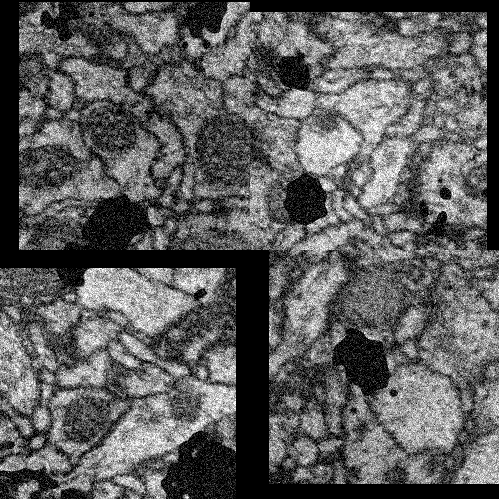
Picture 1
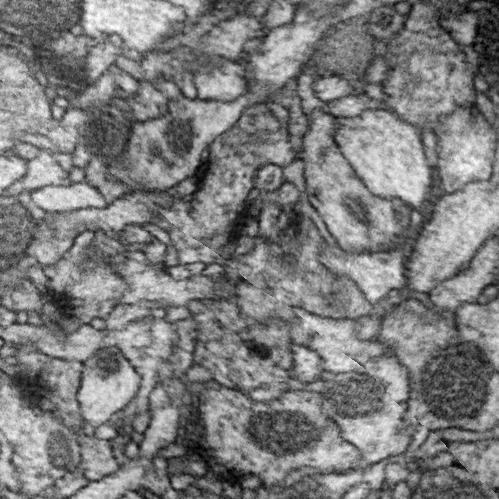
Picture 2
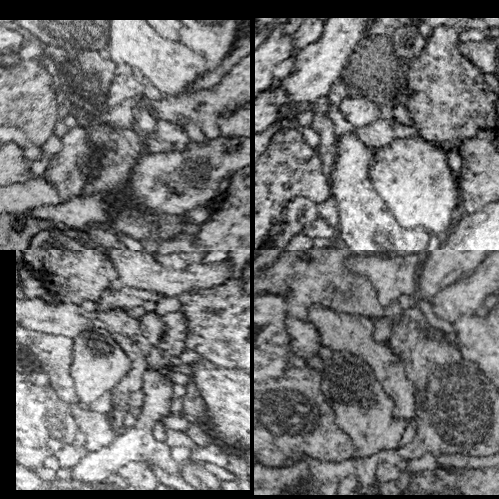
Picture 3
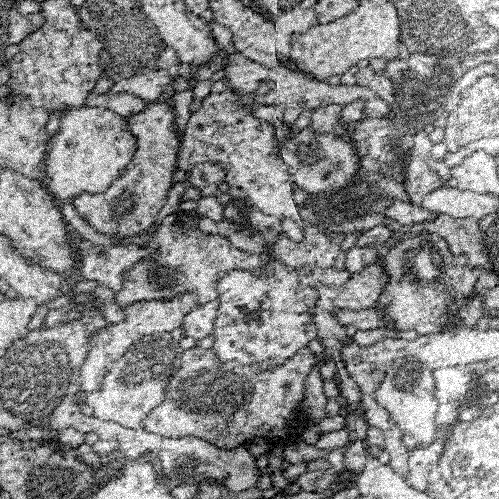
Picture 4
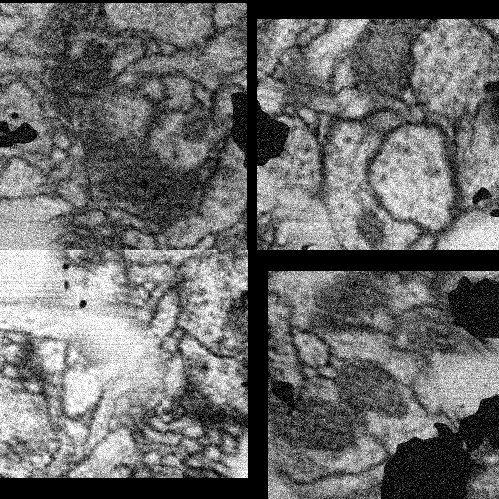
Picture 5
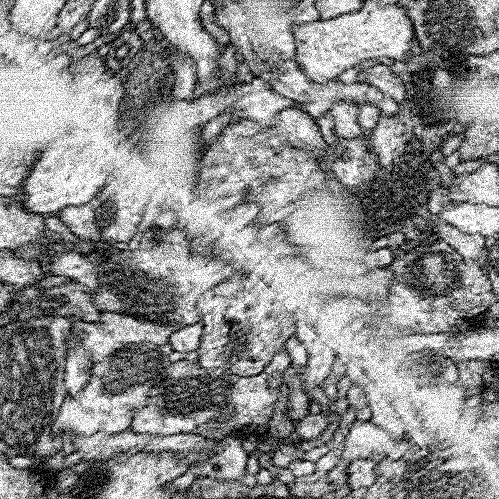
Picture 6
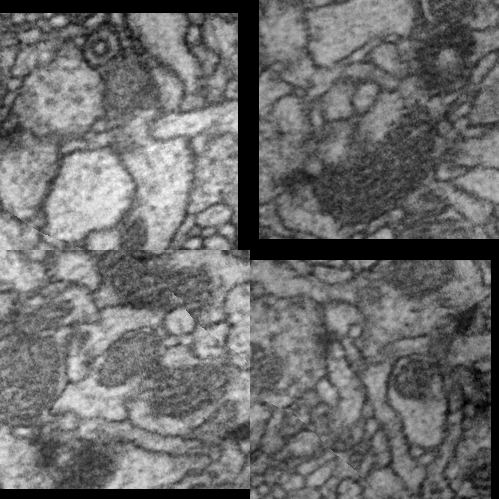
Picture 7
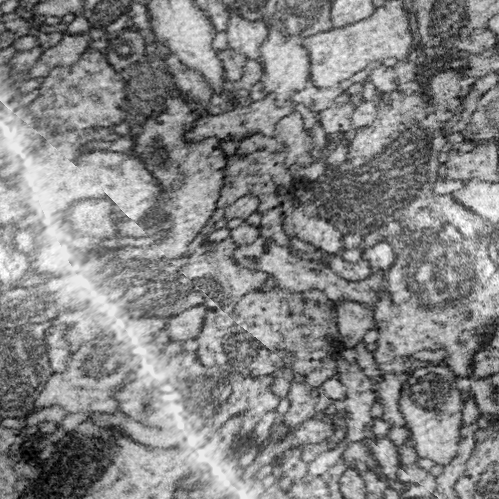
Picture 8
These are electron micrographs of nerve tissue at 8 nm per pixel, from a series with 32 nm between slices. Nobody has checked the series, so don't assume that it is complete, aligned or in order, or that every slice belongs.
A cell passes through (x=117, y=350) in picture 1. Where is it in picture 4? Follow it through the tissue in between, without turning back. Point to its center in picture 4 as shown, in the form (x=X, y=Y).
(x=353, y=113)

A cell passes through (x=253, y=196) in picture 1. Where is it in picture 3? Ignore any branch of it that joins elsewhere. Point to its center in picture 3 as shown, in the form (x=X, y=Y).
(x=40, y=422)

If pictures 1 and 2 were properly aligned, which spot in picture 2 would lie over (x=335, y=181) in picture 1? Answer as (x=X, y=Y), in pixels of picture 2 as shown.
(x=115, y=427)

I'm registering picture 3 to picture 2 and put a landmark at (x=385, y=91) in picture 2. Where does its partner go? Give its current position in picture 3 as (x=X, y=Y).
(x=411, y=117)

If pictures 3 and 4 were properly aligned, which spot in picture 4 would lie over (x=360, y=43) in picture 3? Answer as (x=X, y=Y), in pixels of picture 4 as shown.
(x=147, y=17)

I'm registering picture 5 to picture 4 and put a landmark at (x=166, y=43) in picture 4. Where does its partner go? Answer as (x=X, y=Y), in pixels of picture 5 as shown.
(x=345, y=59)

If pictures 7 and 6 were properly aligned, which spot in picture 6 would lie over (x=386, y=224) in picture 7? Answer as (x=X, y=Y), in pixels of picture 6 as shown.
(x=385, y=246)

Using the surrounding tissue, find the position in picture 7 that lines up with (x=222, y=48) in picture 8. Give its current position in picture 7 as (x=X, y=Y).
(x=196, y=43)

